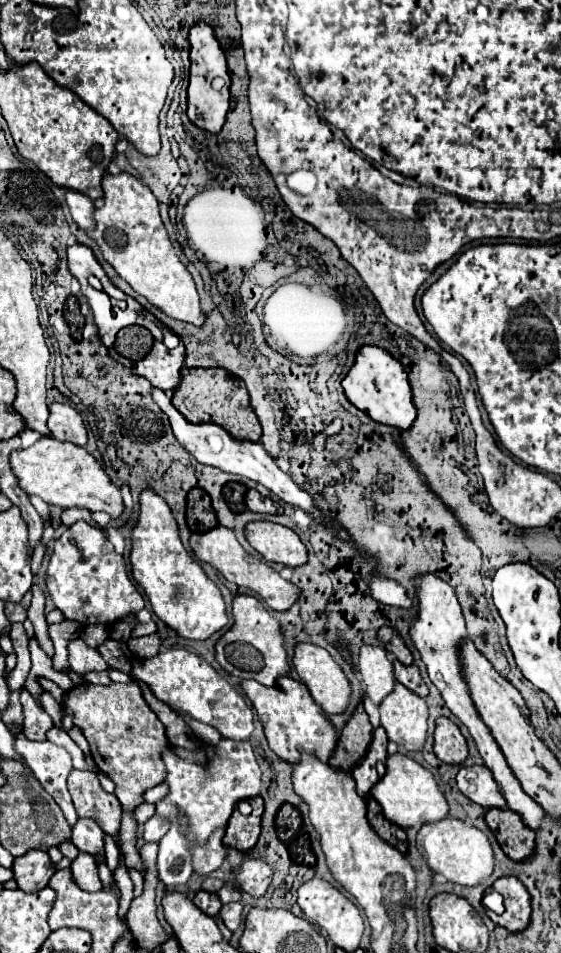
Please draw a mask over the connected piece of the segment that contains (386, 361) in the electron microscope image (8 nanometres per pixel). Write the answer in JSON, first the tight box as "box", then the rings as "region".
{"box":[341,345,417,429],"region":[[[363,345],[357,351],[355,363],[349,369],[349,373],[345,375],[341,385],[343,385],[347,399],[377,423],[391,425],[397,429],[409,429],[417,417],[415,405],[411,401],[409,379],[407,379],[407,373],[405,373],[401,361],[381,347]]]}

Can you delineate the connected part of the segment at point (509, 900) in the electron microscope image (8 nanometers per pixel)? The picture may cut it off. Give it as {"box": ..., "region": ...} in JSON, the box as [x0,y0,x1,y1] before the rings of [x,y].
{"box":[489,877,531,931],"region":[[[499,877],[493,883],[493,889],[503,895],[503,905],[505,913],[497,915],[489,911],[489,919],[509,931],[521,931],[529,923],[529,913],[531,913],[531,897],[523,883],[515,877]]]}

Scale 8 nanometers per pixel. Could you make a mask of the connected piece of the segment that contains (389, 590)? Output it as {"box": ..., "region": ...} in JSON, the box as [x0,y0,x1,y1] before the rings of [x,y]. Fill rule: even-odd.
{"box":[369,575,411,609],"region":[[[375,575],[375,577],[371,577],[369,589],[371,589],[371,595],[385,605],[397,605],[397,607],[405,607],[405,609],[411,607],[411,599],[407,597],[405,589],[395,581]]]}

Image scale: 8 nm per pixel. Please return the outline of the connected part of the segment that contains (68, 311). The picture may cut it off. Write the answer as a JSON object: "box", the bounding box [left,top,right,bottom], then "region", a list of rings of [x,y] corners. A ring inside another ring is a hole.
{"box":[65,297,85,341],"region":[[[67,297],[67,301],[65,301],[65,321],[69,323],[73,339],[79,341],[83,327],[85,327],[85,319],[81,315],[81,307],[77,303],[77,297]]]}

